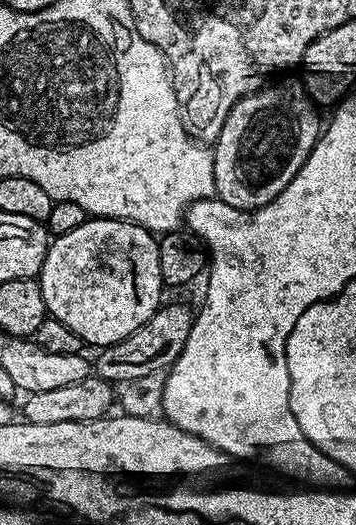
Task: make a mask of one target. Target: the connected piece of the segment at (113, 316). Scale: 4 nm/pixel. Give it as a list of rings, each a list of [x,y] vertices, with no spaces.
[[[97,217],[87,218],[84,225],[80,225],[76,229],[72,229],[72,233],[64,233],[57,236],[51,242],[46,260],[42,266],[40,276],[42,284],[42,292],[44,293],[44,301],[46,302],[47,312],[53,318],[58,319],[64,325],[68,325],[68,329],[72,329],[72,333],[76,333],[82,338],[83,344],[94,346],[94,349],[106,348],[116,343],[124,342],[130,335],[136,333],[141,327],[149,321],[150,318],[160,308],[163,302],[162,291],[164,292],[164,284],[162,282],[162,274],[160,273],[160,253],[158,252],[158,239],[149,231],[145,231],[140,225],[135,223],[125,223],[123,219],[100,219]]]

